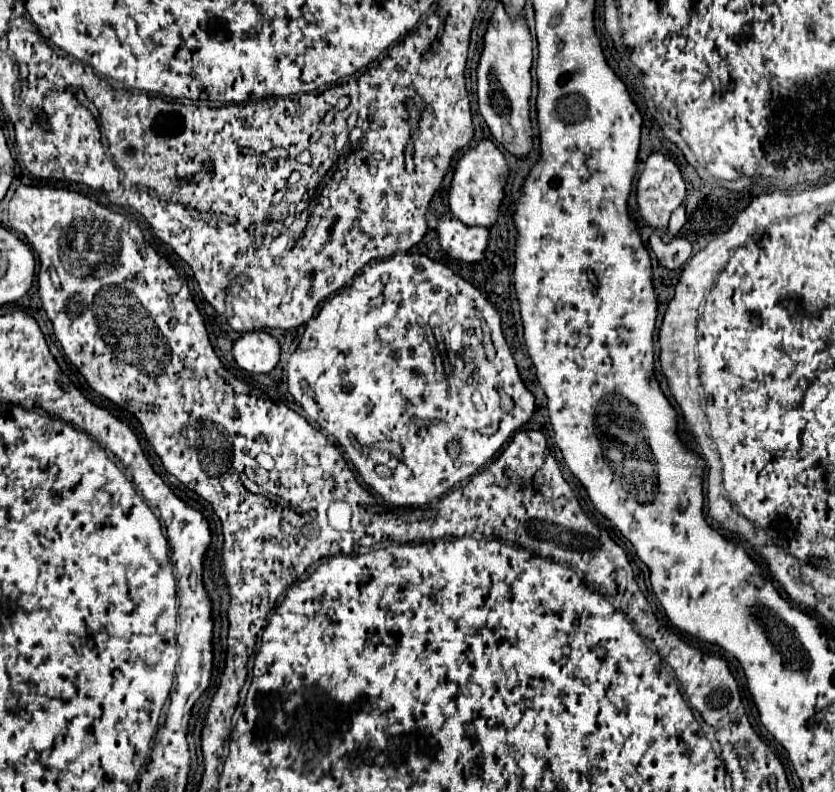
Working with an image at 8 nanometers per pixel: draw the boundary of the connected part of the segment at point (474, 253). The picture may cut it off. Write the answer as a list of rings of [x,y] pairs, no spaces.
[[[445,212],[437,220],[437,234],[441,248],[453,258],[461,262],[479,262],[483,260],[483,252],[487,248],[489,230],[481,226],[465,226],[451,212]]]

